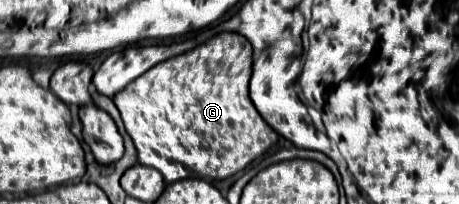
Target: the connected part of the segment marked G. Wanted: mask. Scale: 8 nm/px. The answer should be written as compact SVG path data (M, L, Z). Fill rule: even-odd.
M222 32L190 52L152 66L140 78L130 82L130 86L114 96L114 104L120 110L126 132L134 140L138 162L156 168L164 176L166 184L184 178L222 180L244 170L278 140L278 134L262 120L248 96L250 74L252 44L242 34Z

